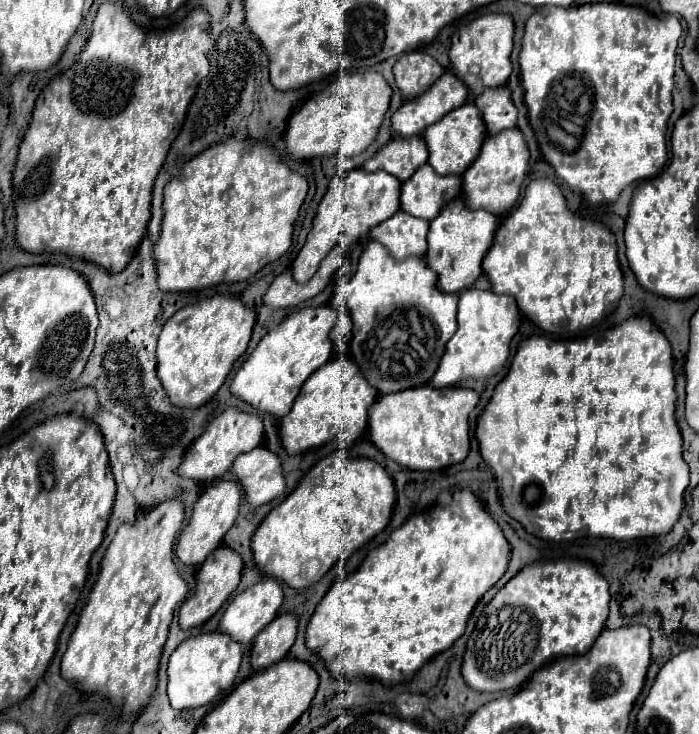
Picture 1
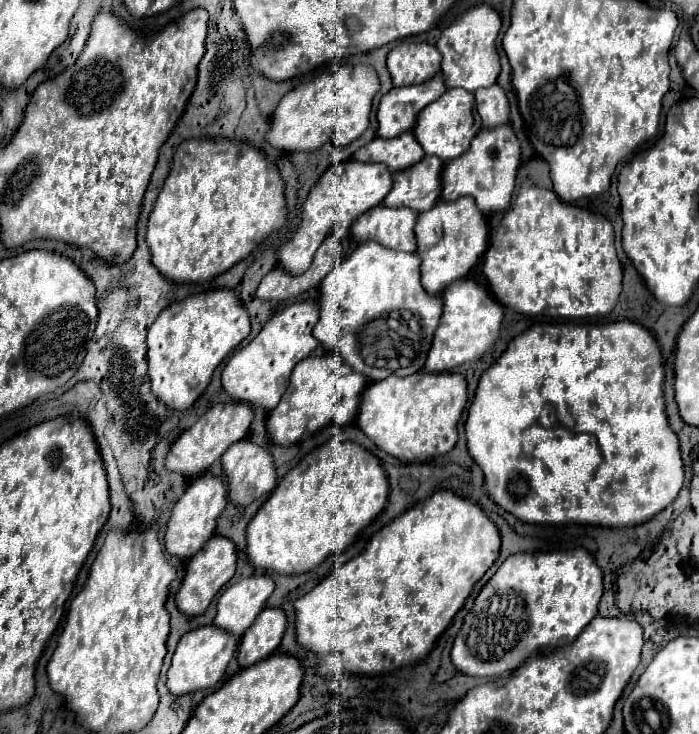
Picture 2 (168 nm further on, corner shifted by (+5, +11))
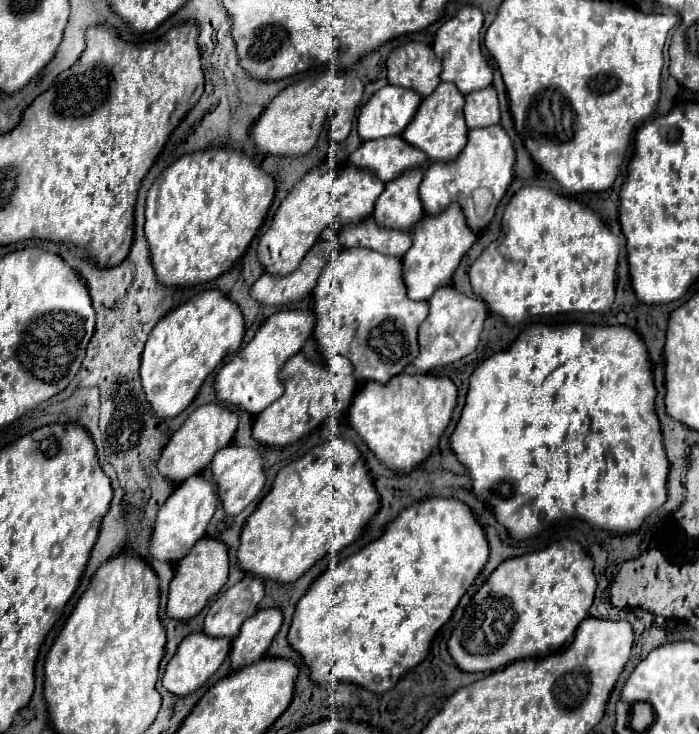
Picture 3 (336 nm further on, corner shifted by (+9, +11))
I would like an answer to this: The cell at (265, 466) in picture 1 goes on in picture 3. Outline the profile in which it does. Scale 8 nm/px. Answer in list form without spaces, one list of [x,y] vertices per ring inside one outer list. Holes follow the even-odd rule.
[[[229,444],[225,448],[221,448],[211,462],[211,470],[213,470],[213,480],[217,482],[217,494],[221,498],[223,510],[229,516],[239,514],[241,510],[245,510],[263,490],[265,486],[265,472],[263,472],[263,460],[261,454],[255,448],[241,448],[235,444]]]

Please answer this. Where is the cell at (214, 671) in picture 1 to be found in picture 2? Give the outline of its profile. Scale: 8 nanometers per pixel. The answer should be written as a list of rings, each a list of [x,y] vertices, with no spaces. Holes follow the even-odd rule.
[[[201,626],[197,630],[191,630],[181,636],[177,650],[171,660],[171,668],[167,670],[167,688],[175,696],[191,694],[195,690],[213,688],[225,674],[225,668],[229,660],[233,658],[235,650],[239,646],[239,638],[231,632],[225,632],[217,626]]]

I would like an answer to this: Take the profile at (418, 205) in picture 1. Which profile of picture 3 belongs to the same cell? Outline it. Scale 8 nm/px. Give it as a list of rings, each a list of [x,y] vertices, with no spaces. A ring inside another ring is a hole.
[[[415,168],[401,174],[397,180],[391,180],[385,186],[373,210],[377,226],[405,232],[413,230],[413,224],[417,224],[423,218],[423,206],[419,200],[421,180],[423,172]]]

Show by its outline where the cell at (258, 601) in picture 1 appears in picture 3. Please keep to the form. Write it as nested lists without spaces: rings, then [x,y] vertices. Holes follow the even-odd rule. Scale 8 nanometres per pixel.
[[[245,576],[241,582],[227,588],[213,600],[205,616],[203,632],[209,636],[225,636],[233,640],[241,624],[255,614],[263,594],[263,580],[257,576]]]

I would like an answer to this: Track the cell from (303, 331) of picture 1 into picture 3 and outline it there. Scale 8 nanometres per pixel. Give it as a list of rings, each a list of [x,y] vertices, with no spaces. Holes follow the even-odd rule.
[[[281,310],[269,316],[257,330],[257,336],[217,372],[215,376],[217,398],[247,410],[249,414],[263,412],[283,394],[283,386],[279,380],[281,366],[301,350],[301,346],[313,334],[313,328],[315,328],[315,314],[307,310]]]

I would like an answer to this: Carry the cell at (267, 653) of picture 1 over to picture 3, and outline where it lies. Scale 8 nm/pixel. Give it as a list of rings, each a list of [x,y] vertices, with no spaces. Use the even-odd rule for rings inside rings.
[[[279,608],[257,610],[249,620],[245,620],[245,624],[241,624],[239,636],[233,640],[231,666],[237,670],[263,658],[275,634],[281,630],[281,624],[283,616]]]

